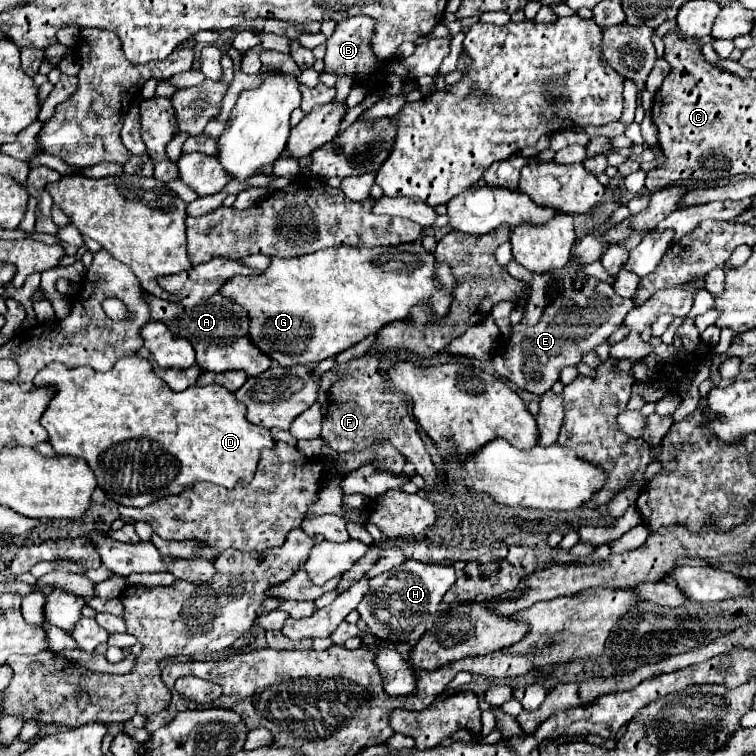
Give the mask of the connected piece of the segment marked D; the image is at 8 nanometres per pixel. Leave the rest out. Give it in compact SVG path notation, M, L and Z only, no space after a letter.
M137 355L121 357L113 369L105 373L91 367L69 369L63 363L51 363L37 373L35 385L55 389L49 407L41 417L41 425L47 429L55 453L85 459L95 473L97 485L119 505L147 507L161 497L181 495L185 487L199 481L215 485L235 485L239 479L251 481L261 449L275 445L269 429L249 423L245 419L245 405L241 405L225 387L215 383L205 387L193 385L175 393L153 373L153 369L149 369L149 361Z

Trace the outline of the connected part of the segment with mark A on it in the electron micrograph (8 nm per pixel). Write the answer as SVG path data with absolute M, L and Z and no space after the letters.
M213 257L211 261L201 263L185 273L159 277L159 285L167 287L171 295L177 295L177 303L147 297L147 305L151 309L149 321L163 321L169 327L175 325L175 337L185 337L193 343L197 365L203 371L223 373L231 369L243 369L247 375L253 377L269 369L269 357L263 357L261 351L257 351L255 345L249 341L245 309L219 295L221 285L237 273L255 275L259 271L247 269L237 261L225 261L225 257Z

